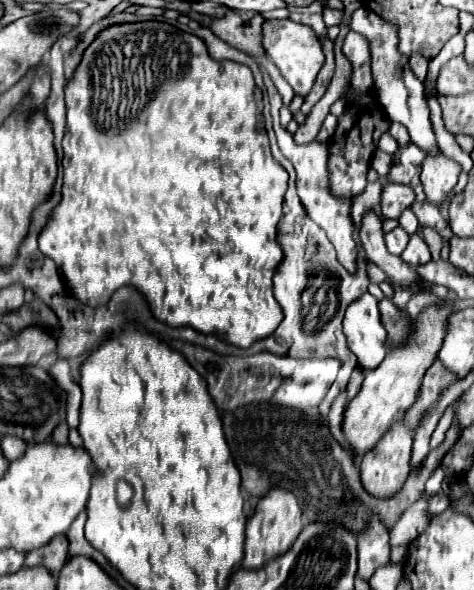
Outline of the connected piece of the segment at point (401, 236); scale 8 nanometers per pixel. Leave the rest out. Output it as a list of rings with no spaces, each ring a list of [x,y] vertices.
[[[396,227],[396,229],[388,231],[388,233],[384,235],[384,239],[386,239],[386,247],[388,247],[388,251],[390,251],[392,255],[402,255],[402,251],[406,249],[410,237],[408,237],[408,233],[406,233],[402,227]]]

